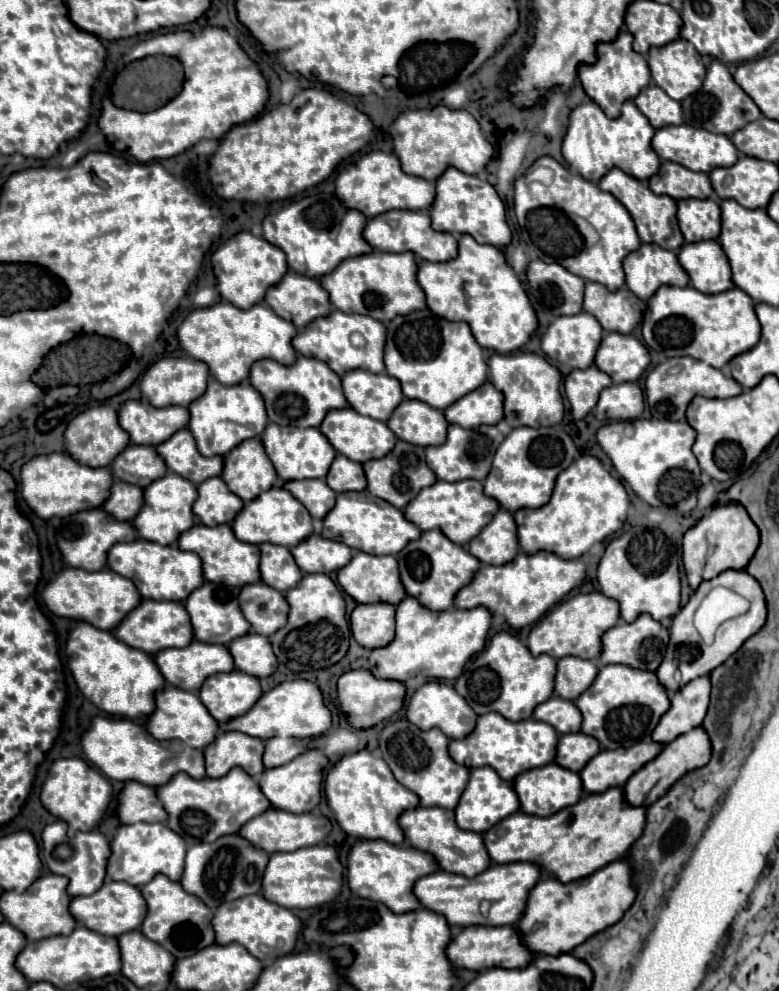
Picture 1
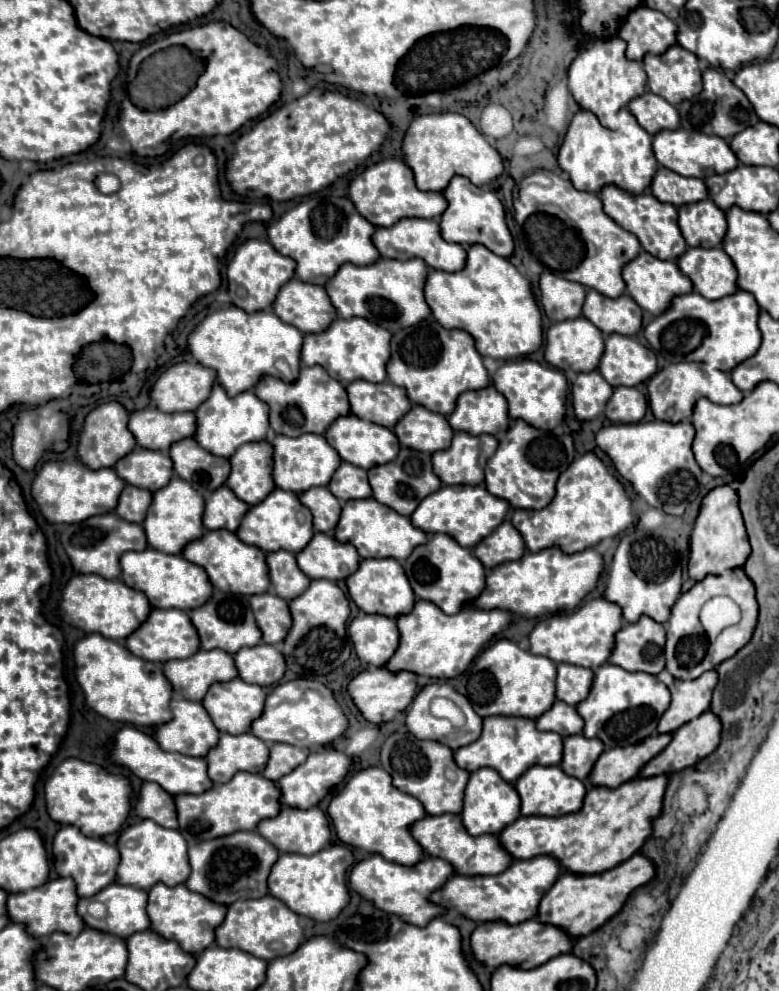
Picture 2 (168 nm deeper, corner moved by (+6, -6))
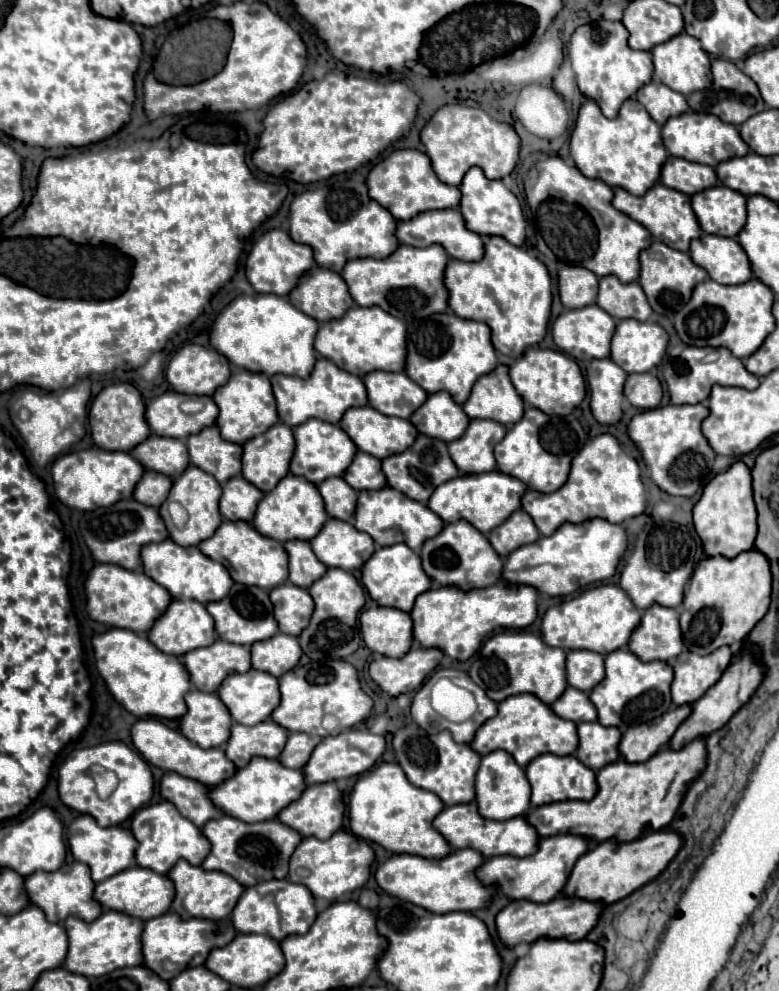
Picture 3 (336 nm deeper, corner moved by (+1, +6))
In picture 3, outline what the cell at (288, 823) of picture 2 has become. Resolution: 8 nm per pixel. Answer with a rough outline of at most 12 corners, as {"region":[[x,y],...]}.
{"region":[[336,783],[308,785],[278,813],[302,837],[328,839],[342,825]]}

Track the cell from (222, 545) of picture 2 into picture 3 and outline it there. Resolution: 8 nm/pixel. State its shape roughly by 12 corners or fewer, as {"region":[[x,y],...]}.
{"region":[[222,521],[198,549],[242,585],[286,581],[282,543]]}

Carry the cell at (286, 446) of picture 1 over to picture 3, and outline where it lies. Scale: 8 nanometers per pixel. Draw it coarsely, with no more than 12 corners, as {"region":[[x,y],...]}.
{"region":[[338,425],[294,427],[290,473],[314,485],[342,475],[358,451]]}

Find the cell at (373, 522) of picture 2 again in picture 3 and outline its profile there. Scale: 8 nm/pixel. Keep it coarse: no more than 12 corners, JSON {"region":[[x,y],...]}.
{"region":[[392,487],[358,493],[354,527],[420,549],[444,521]]}

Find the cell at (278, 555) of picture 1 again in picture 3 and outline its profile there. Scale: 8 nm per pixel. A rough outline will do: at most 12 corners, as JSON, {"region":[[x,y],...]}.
{"region":[[286,541],[288,581],[310,587],[326,565],[308,541]]}

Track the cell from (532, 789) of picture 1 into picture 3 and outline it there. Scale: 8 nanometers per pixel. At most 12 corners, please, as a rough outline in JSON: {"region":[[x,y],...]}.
{"region":[[544,753],[526,767],[532,805],[596,793],[574,755]]}

